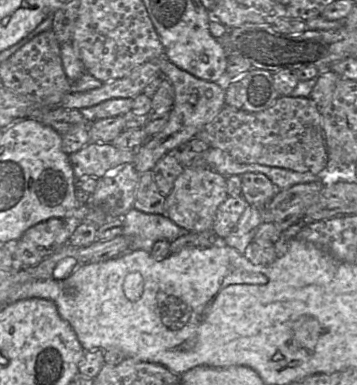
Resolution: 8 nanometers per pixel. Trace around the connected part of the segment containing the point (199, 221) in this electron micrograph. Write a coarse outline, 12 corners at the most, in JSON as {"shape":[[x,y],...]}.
{"shape":[[183,168],[165,214],[189,232],[211,229],[226,177]]}

